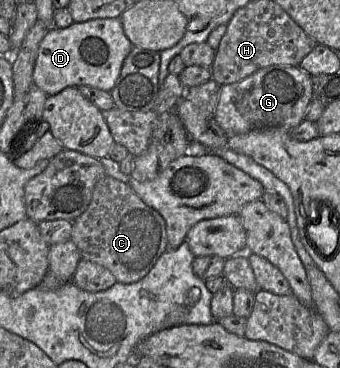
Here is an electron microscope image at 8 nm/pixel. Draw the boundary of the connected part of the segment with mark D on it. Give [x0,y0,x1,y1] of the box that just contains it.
[33,18,132,96]

